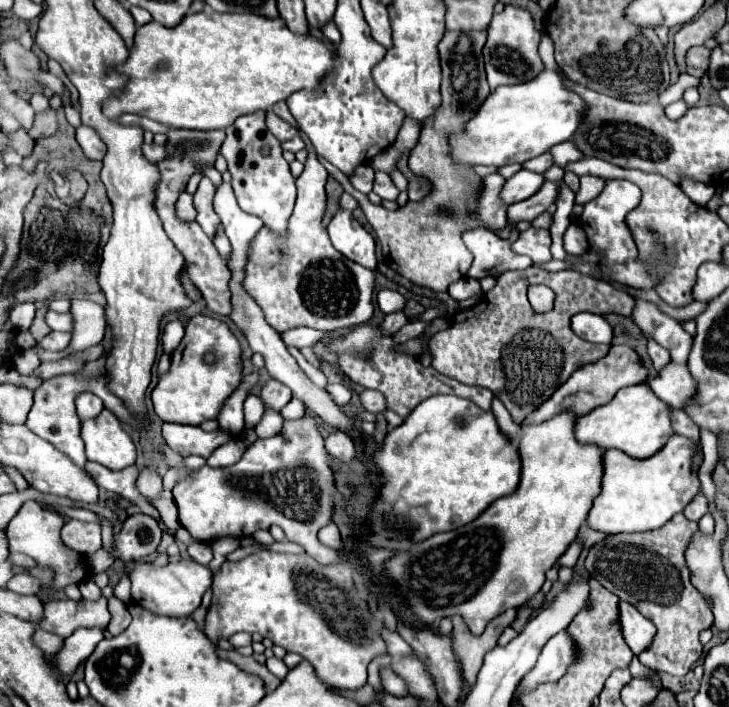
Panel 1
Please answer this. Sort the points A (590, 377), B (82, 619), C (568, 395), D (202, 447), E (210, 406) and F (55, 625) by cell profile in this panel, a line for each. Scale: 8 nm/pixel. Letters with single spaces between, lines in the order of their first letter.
A C
B F
D
E

